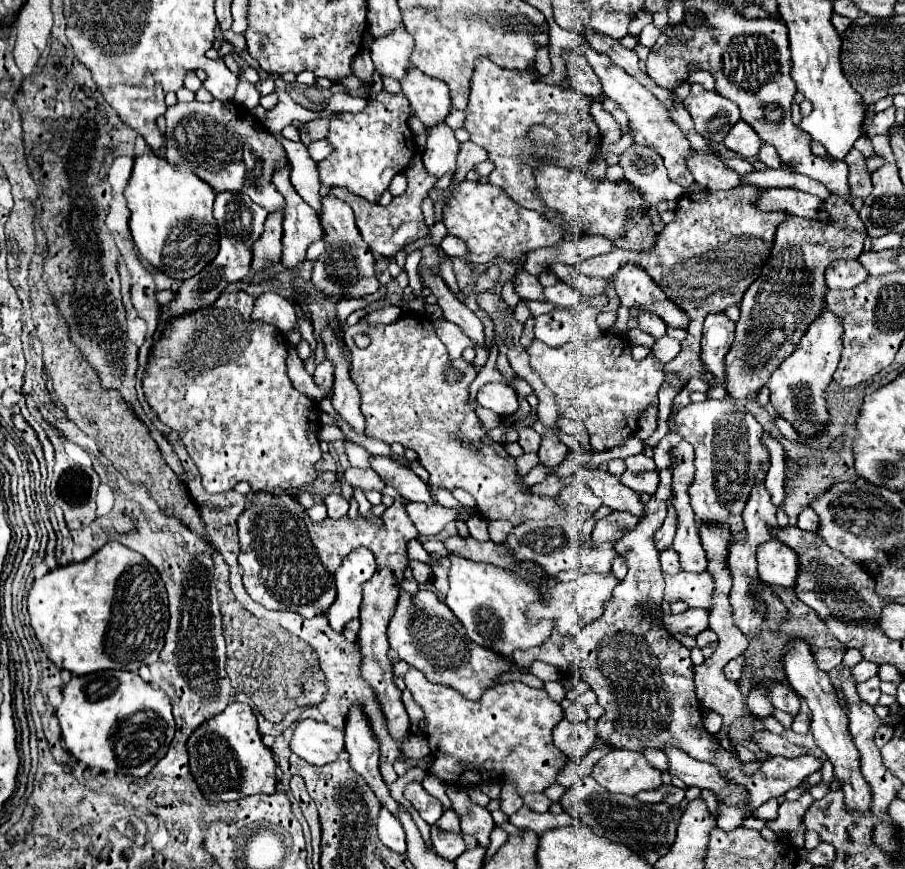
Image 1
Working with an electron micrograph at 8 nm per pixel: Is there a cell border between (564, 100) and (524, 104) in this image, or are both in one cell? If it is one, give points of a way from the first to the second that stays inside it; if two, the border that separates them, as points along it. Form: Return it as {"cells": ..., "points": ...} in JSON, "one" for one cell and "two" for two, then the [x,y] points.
{"cells":"one","points":[[554,106],[534,108]]}

